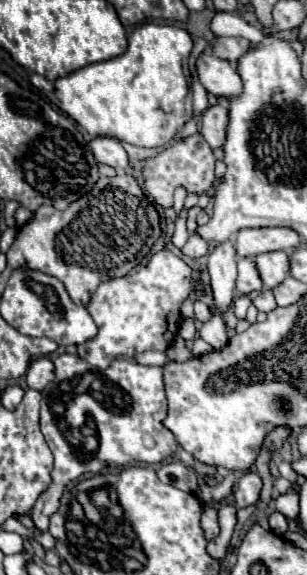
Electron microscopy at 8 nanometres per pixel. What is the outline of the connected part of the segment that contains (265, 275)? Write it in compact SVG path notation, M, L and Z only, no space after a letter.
M266 252L266 254L258 254L254 258L260 278L264 282L264 288L276 288L290 272L288 272L288 252Z

